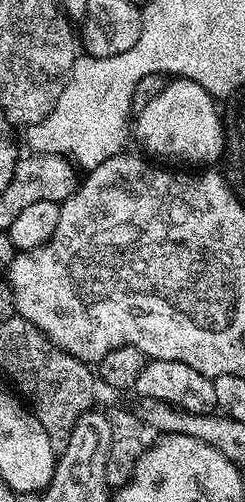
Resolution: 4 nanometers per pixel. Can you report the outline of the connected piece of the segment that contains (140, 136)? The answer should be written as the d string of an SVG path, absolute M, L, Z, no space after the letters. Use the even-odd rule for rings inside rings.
M172 77L166 83L163 90L157 92L157 96L144 109L141 114L133 118L135 123L135 138L139 141L139 146L152 159L168 158L168 163L179 164L175 162L188 162L188 167L199 168L202 162L211 162L215 164L223 157L224 152L224 135L225 122L219 119L219 110L216 99L212 98L209 92L205 92L205 88L201 88L201 84L197 84L188 78Z

